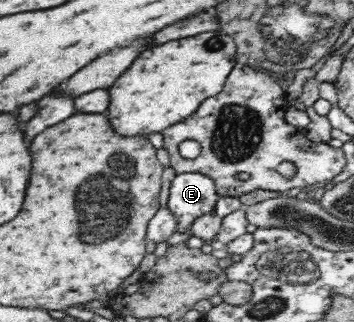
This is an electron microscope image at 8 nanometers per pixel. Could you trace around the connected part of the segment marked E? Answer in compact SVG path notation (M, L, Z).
M195 171L176 174L170 183L167 200L167 208L176 218L174 232L192 235L191 227L198 217L215 213L218 198L216 184L211 177Z

